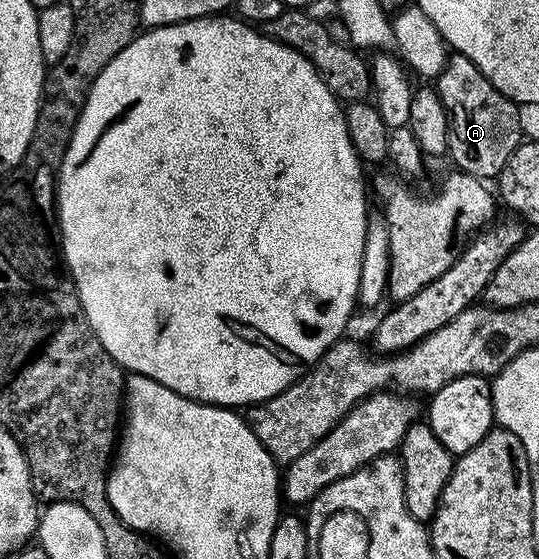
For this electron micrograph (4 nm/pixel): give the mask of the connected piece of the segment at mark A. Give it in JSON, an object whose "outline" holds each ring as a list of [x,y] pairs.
{"outline":[[[456,53],[448,56],[445,68],[435,78],[435,90],[447,113],[447,155],[453,158],[452,166],[486,181],[500,175],[511,153],[523,141],[518,104],[499,93],[471,60]]]}

